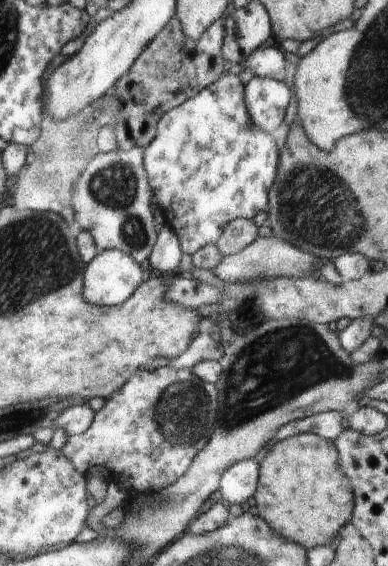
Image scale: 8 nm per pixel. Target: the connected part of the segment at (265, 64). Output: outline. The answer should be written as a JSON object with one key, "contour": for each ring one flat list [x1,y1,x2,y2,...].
{"contour":[[264,46,254,50,242,65,246,78,257,75,261,78,287,82,286,60,280,47]]}

